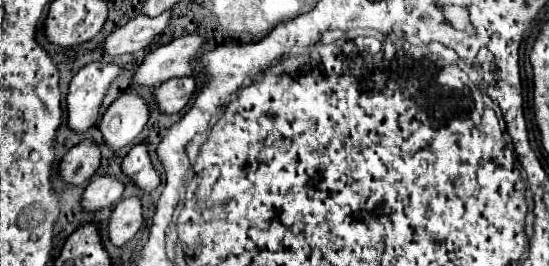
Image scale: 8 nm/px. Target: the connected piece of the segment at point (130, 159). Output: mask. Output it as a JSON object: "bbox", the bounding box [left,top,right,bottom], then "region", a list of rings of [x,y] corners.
{"bbox":[123,141,161,191],"region":[[[141,141],[135,147],[131,147],[131,151],[123,159],[123,173],[127,177],[131,177],[141,189],[153,191],[159,187],[161,175],[153,167],[153,161],[151,161],[147,149],[149,149],[147,141]]]}

